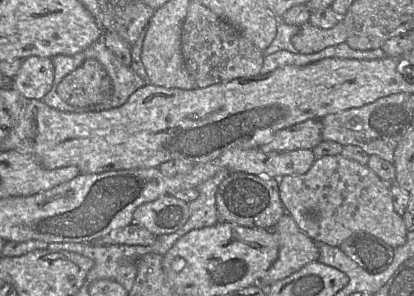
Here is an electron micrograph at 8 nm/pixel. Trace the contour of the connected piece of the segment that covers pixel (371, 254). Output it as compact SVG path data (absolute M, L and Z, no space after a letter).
M357 232L339 248L354 262L371 273L383 272L394 259L394 248L376 236Z

